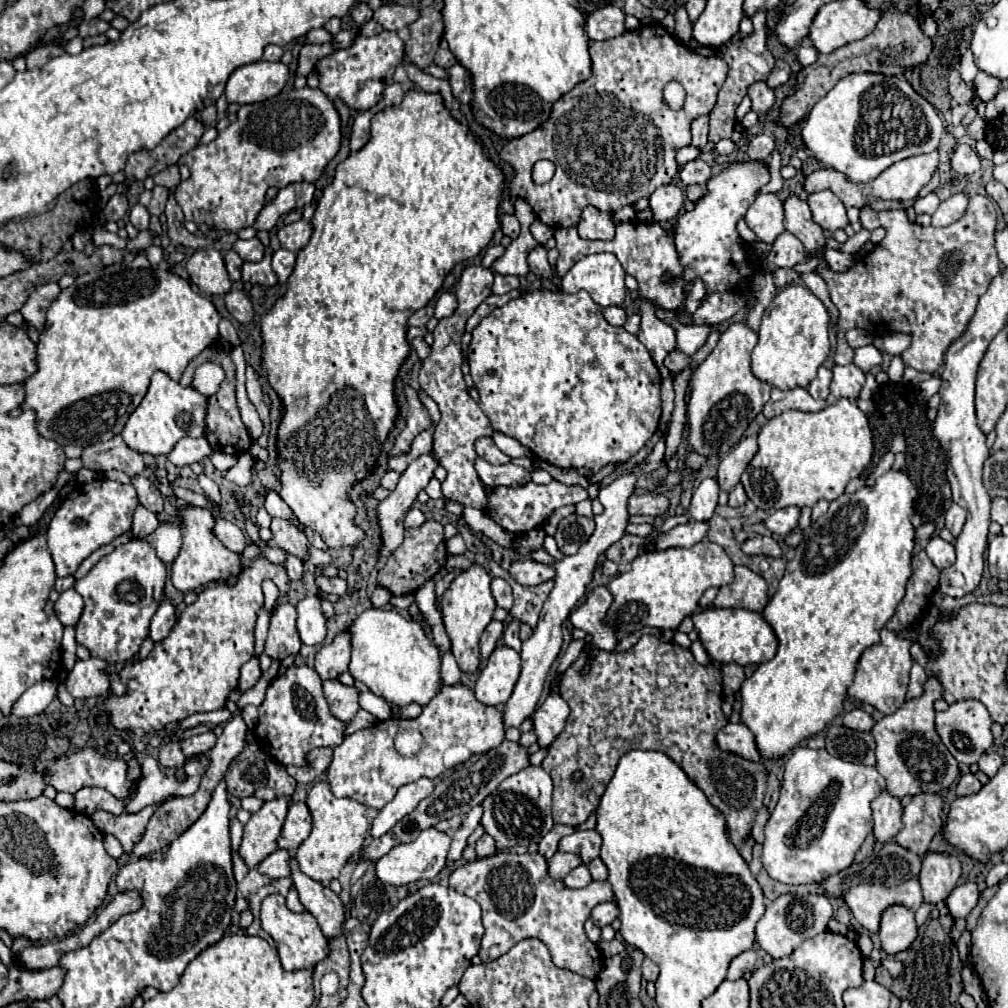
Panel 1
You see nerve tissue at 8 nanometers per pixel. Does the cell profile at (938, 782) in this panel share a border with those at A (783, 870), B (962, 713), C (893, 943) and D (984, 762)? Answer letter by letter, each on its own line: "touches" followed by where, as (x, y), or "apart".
A: touches (881, 775)
B: touches (942, 740)
C: apart
D: apart

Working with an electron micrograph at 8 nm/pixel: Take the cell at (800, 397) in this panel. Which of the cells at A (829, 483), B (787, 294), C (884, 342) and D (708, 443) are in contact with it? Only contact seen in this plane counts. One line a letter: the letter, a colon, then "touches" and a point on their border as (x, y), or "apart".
A: touches (801, 410)
B: touches (789, 389)
C: apart
D: touches (768, 399)

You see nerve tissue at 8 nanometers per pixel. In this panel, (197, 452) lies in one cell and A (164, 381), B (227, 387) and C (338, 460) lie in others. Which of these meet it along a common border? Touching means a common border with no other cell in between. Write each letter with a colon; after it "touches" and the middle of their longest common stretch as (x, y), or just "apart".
A: touches (181, 439)
B: touches (208, 441)
C: apart

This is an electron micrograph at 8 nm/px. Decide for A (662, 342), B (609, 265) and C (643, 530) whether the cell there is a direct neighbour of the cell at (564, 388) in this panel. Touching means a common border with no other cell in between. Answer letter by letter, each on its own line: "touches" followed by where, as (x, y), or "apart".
A: touches (648, 351)
B: touches (595, 302)
C: apart

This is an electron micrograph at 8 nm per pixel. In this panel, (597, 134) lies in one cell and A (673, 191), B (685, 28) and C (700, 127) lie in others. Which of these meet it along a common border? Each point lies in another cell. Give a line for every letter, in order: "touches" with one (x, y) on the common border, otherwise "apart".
A: touches (658, 187)
B: touches (678, 38)
C: touches (692, 122)

